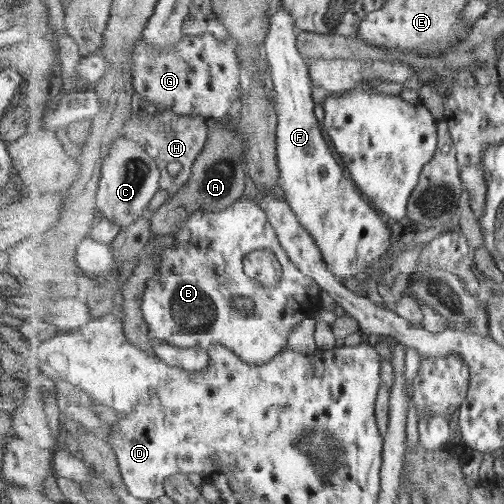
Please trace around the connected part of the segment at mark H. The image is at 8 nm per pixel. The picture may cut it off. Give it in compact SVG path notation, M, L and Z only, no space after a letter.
M169 109L142 110L137 117L132 117L123 127L123 137L143 145L160 169L161 190L166 190L173 198L181 186L188 184L193 177L193 167L209 137L209 119L201 116L179 115Z

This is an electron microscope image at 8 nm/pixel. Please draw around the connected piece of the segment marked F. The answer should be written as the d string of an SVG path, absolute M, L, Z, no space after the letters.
M279 9L271 17L271 29L265 40L263 52L271 66L271 82L276 92L275 102L277 102L276 114L278 115L277 128L277 157L280 162L281 179L280 187L283 197L291 209L295 211L301 226L309 231L323 252L323 259L331 271L339 280L355 274L369 273L374 271L388 253L391 242L391 230L387 228L383 220L379 218L379 211L371 208L363 200L363 192L350 176L345 174L345 170L337 164L337 158L329 150L327 140L323 141L323 132L319 126L319 120L315 118L315 102L311 96L311 76L307 58L301 54L297 46L298 29L295 26L295 17L285 9Z

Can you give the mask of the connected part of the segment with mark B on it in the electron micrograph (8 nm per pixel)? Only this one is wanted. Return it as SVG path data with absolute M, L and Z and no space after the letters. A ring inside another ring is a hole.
M239 200L231 208L220 211L195 211L172 233L175 244L163 250L163 261L159 271L146 283L144 289L143 317L149 323L149 336L152 341L165 341L183 347L210 349L217 343L225 344L247 364L268 363L275 356L287 349L289 334L305 318L312 318L321 308L319 294L321 285L308 274L301 272L299 266L291 260L280 244L275 228L268 219L263 207L252 200ZM254 250L271 251L279 260L282 277L275 288L265 288L243 272L243 258ZM249 298L255 302L253 313L239 311L233 300Z

